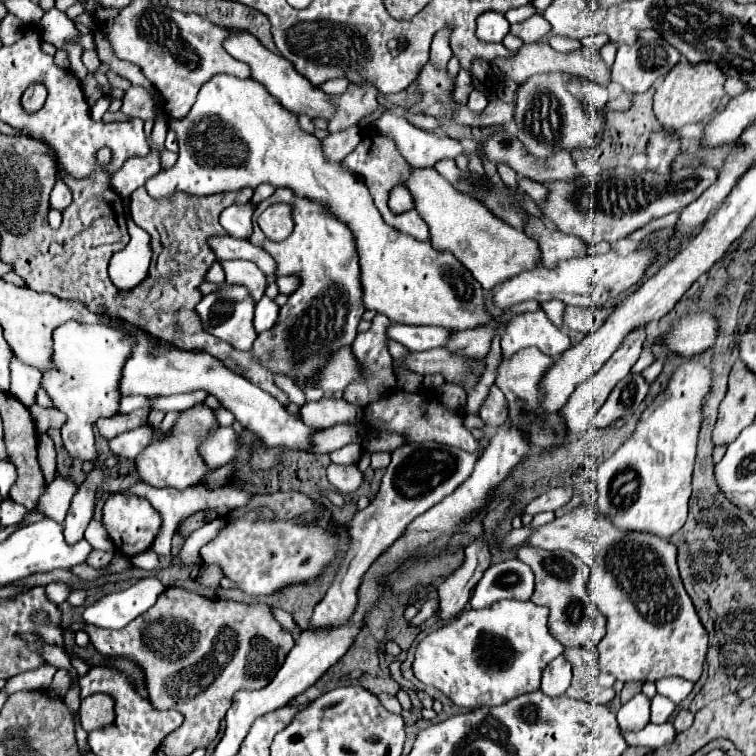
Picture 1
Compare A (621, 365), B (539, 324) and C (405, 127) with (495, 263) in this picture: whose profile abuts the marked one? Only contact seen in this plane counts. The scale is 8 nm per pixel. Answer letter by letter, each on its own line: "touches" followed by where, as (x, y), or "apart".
A: apart
B: apart
C: touches (422, 167)

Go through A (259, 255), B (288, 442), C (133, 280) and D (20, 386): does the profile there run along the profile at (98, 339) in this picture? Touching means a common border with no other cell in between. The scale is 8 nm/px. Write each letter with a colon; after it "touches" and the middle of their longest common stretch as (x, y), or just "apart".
A: apart
B: touches (127, 361)
C: apart
D: touches (41, 378)

